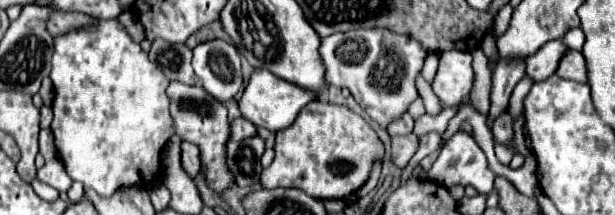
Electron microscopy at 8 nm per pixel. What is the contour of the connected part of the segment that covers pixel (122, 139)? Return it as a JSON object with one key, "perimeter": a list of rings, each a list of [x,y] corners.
{"perimeter":[[[100,19],[96,27],[70,31],[54,39],[50,77],[54,83],[54,121],[50,129],[66,173],[100,195],[112,195],[122,185],[148,187],[160,175],[160,151],[174,129],[166,99],[168,79],[148,61],[140,45],[126,35],[116,19]]]}

